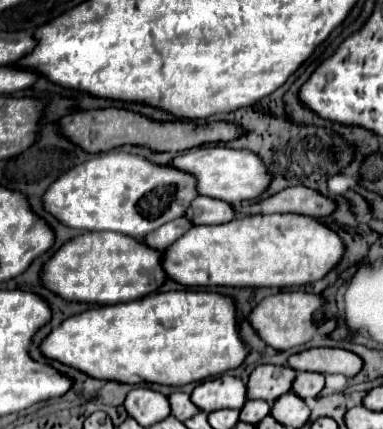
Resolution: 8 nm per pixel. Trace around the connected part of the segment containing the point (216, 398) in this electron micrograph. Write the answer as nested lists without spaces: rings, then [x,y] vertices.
[[[221,374],[217,378],[209,378],[201,384],[195,386],[191,400],[203,410],[203,412],[213,412],[221,408],[241,408],[249,398],[247,398],[247,388],[245,384],[229,374]]]

